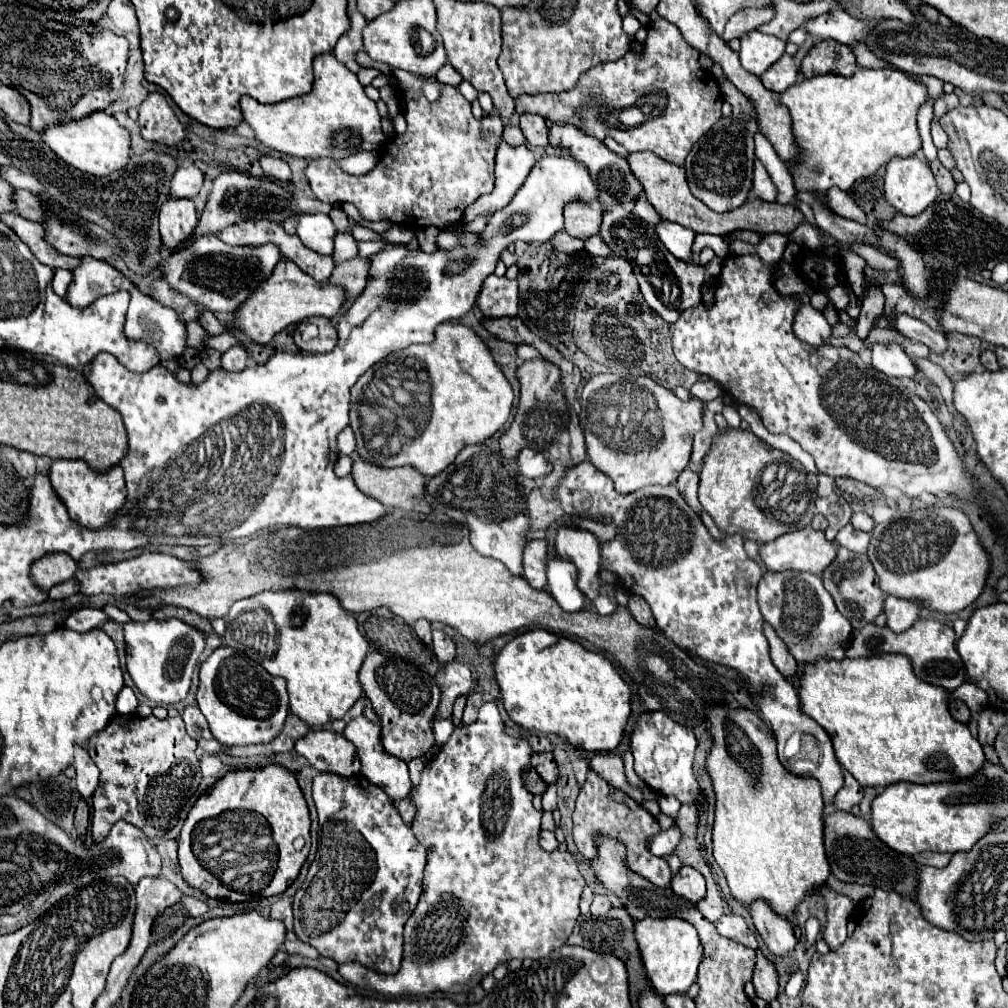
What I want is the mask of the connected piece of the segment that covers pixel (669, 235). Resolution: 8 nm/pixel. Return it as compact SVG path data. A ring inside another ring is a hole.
M662 220L656 228L662 244L668 248L670 254L674 254L676 258L690 262L692 258L692 244L694 244L694 230L680 226L676 222L670 220Z

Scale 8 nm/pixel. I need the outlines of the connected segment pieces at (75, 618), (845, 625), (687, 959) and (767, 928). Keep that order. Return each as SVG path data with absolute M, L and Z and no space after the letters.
M78 608L74 610L68 618L66 618L66 626L70 630L76 632L88 632L94 628L100 628L104 622L108 622L110 618L106 616L104 610L96 610L96 608Z
M792 570L764 572L764 576L760 578L760 584L758 584L758 604L760 604L764 620L768 620L772 624L778 638L786 644L788 652L798 662L816 662L820 658L828 658L828 660L842 660L844 658L844 650L848 646L852 626L850 626L848 618L844 618L836 610L836 604L832 602L832 596L828 594L828 590L822 586L820 576L810 574L810 572L792 572Z
M642 918L634 922L634 936L646 974L658 994L686 992L696 982L696 970L702 960L702 944L692 924L680 918Z
M756 898L750 906L750 914L754 920L754 926L758 928L760 936L764 938L766 946L772 954L786 954L794 948L796 936L794 928L788 918L774 912L772 906L764 898Z

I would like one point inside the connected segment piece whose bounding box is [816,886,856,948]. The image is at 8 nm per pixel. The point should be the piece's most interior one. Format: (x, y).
(838, 906)

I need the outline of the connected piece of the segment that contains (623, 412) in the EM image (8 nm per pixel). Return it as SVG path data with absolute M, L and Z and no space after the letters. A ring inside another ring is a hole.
M598 374L584 384L580 404L588 460L612 478L618 494L632 494L650 484L668 486L688 466L692 438L702 428L700 400L682 402L648 376Z

